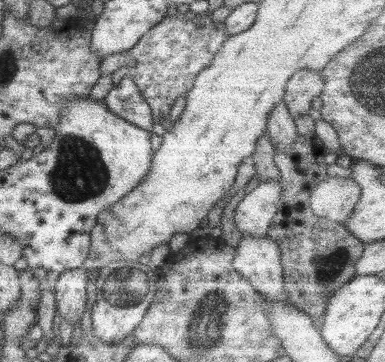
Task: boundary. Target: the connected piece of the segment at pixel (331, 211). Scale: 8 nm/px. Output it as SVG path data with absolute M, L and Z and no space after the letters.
M326 176L311 190L308 207L316 217L343 224L351 215L360 191L350 176Z

